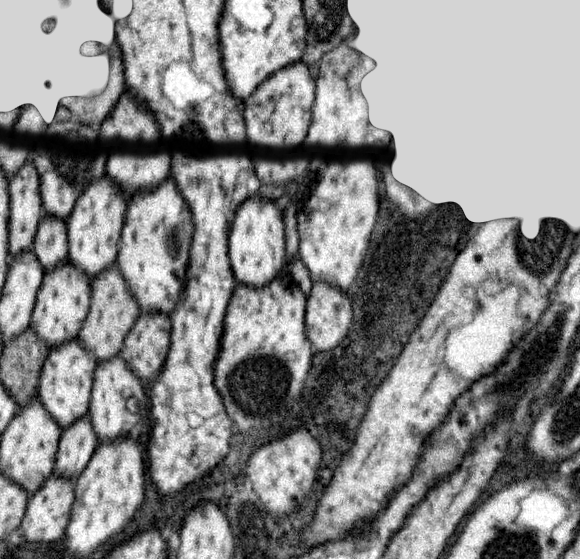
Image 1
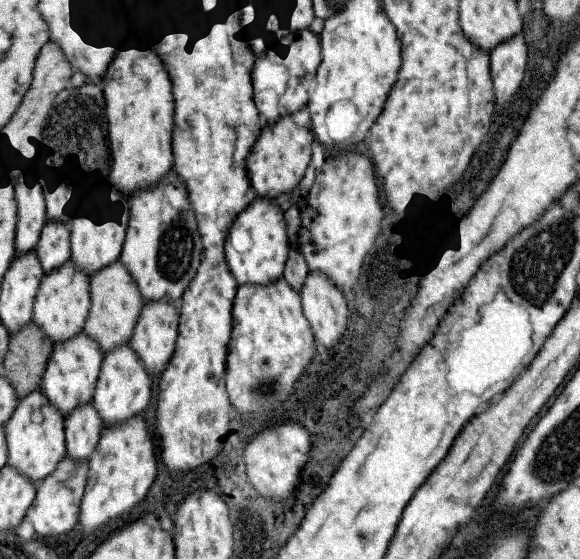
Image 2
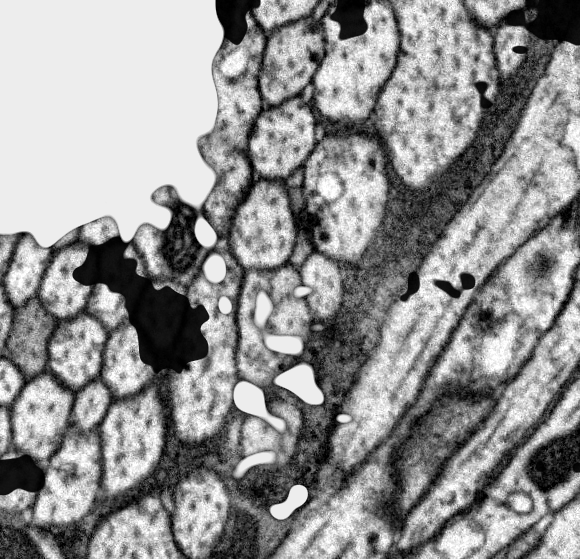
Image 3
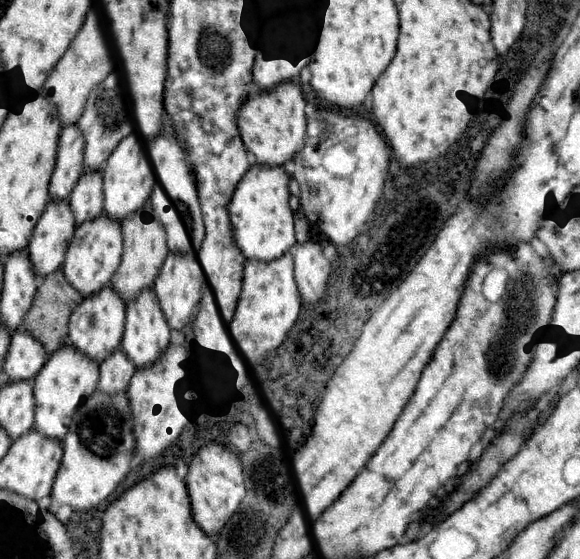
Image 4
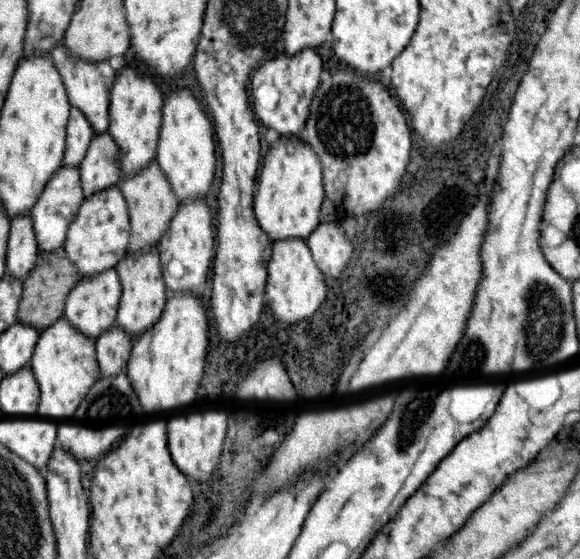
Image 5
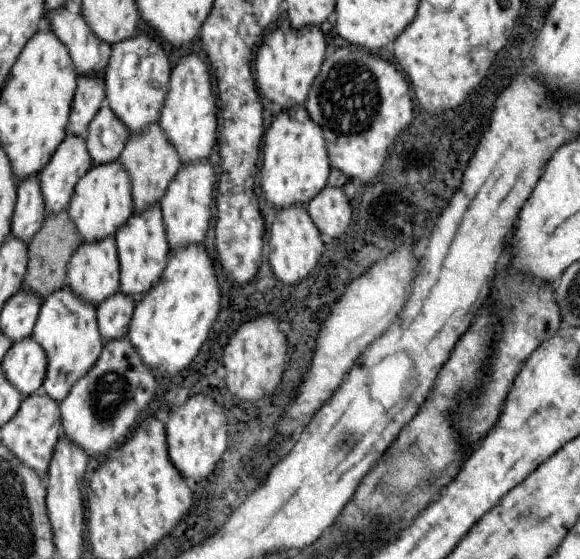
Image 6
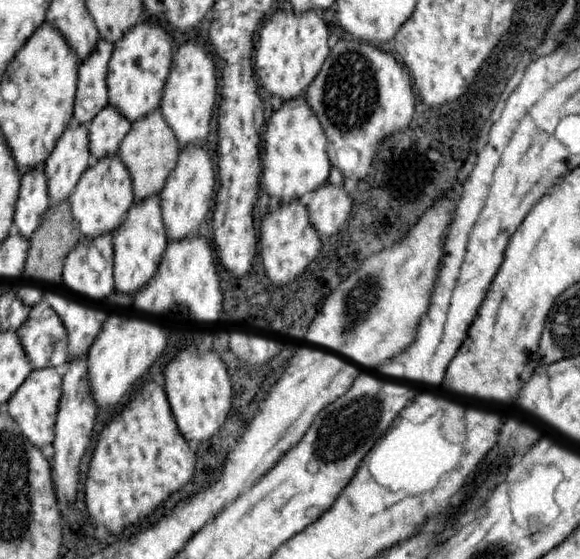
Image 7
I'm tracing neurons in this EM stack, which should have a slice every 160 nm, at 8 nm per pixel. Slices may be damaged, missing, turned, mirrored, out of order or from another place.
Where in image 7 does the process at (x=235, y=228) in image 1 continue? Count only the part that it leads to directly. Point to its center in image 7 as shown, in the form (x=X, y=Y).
(x=294, y=153)

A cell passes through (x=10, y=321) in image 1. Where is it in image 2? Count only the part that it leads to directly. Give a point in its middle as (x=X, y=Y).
(x=14, y=303)

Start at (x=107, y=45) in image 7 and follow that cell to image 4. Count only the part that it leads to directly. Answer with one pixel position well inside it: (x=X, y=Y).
(x=68, y=167)

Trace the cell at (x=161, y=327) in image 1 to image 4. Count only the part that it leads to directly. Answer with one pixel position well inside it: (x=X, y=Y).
(x=177, y=287)

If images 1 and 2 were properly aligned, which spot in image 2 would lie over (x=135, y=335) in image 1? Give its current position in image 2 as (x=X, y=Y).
(x=133, y=348)

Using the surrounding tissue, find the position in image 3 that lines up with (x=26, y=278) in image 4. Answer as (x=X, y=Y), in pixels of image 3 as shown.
(x=11, y=283)

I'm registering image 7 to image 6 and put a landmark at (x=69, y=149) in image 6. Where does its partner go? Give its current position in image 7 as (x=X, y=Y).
(x=64, y=165)

